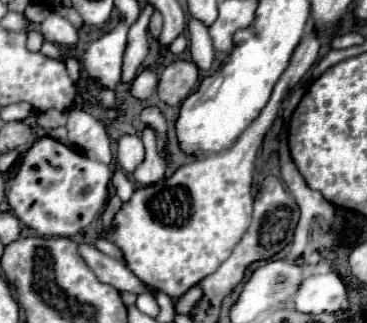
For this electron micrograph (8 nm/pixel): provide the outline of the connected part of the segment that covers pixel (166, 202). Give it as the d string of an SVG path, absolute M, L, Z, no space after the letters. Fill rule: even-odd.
M311 30L293 52L289 68L275 84L267 106L259 118L239 136L239 140L219 154L205 154L195 162L183 164L169 178L137 188L115 214L111 228L101 232L101 238L113 242L125 258L125 264L145 284L159 288L171 298L179 298L205 276L213 274L243 238L253 214L251 180L255 156L263 136L277 118L283 100L309 74L319 52L319 38Z

